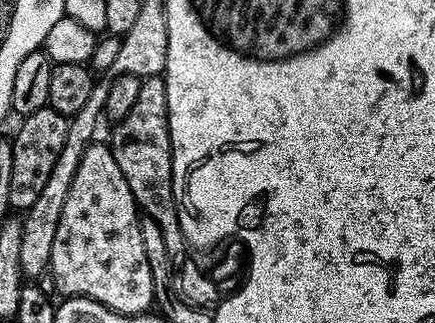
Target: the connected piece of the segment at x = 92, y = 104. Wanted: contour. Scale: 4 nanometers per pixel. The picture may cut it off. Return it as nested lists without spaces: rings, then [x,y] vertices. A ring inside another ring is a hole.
[[[103,80],[94,81],[93,91],[87,100],[87,104],[83,104],[83,108],[79,108],[79,112],[69,118],[69,127],[67,128],[67,140],[63,140],[63,149],[59,151],[59,160],[55,160],[51,176],[47,180],[47,185],[42,189],[40,196],[35,200],[35,204],[31,204],[31,208],[24,211],[21,227],[23,228],[23,256],[21,257],[21,272],[26,279],[37,280],[40,274],[44,275],[49,268],[51,260],[51,244],[55,244],[55,232],[59,228],[59,216],[63,216],[63,204],[67,204],[67,192],[71,192],[71,180],[75,180],[75,171],[79,168],[79,160],[83,160],[83,152],[87,152],[87,148],[95,140],[93,134],[97,130],[97,121],[102,121],[105,113],[105,101],[107,100],[107,90],[109,82]]]

